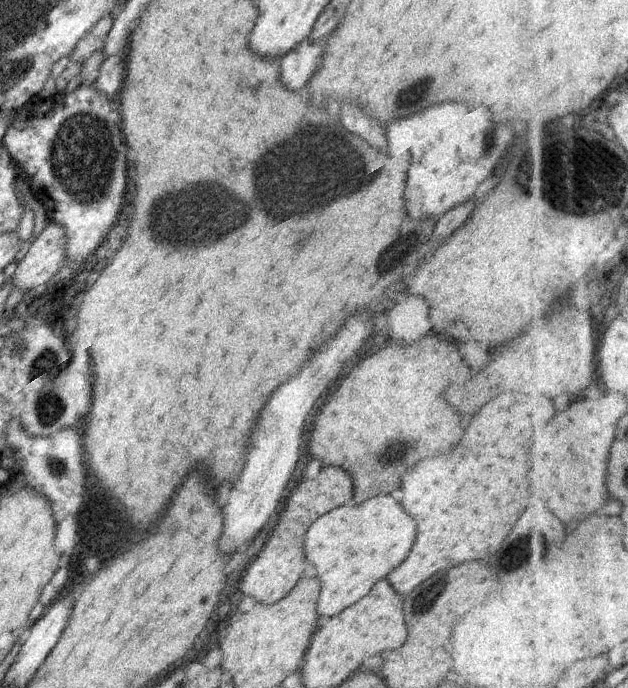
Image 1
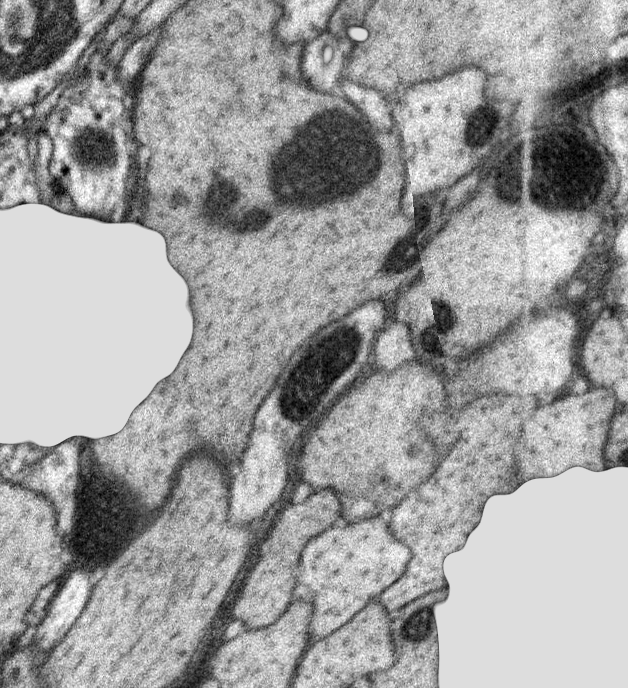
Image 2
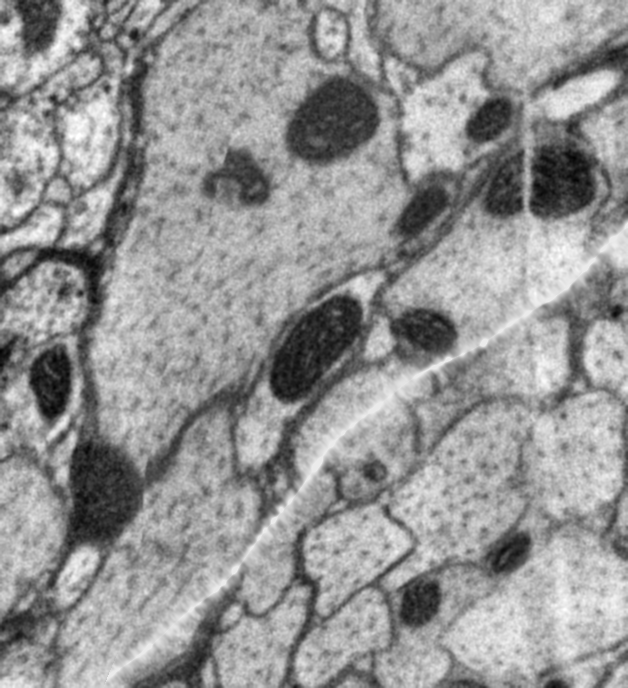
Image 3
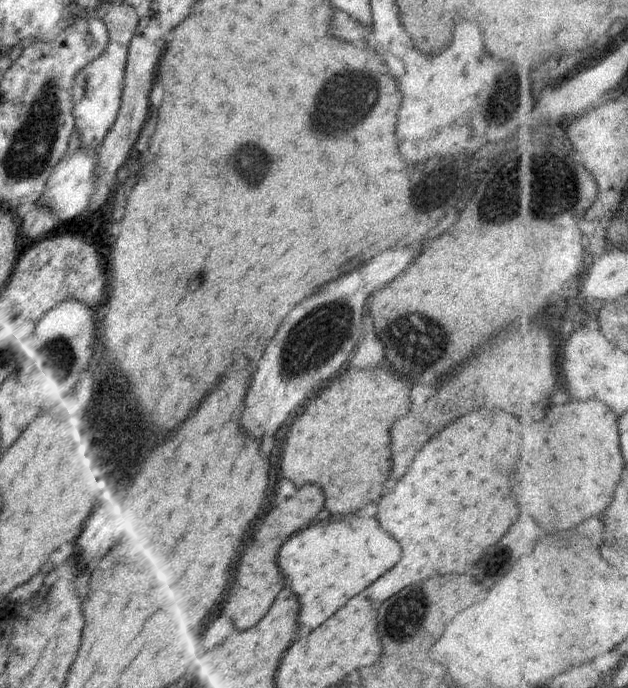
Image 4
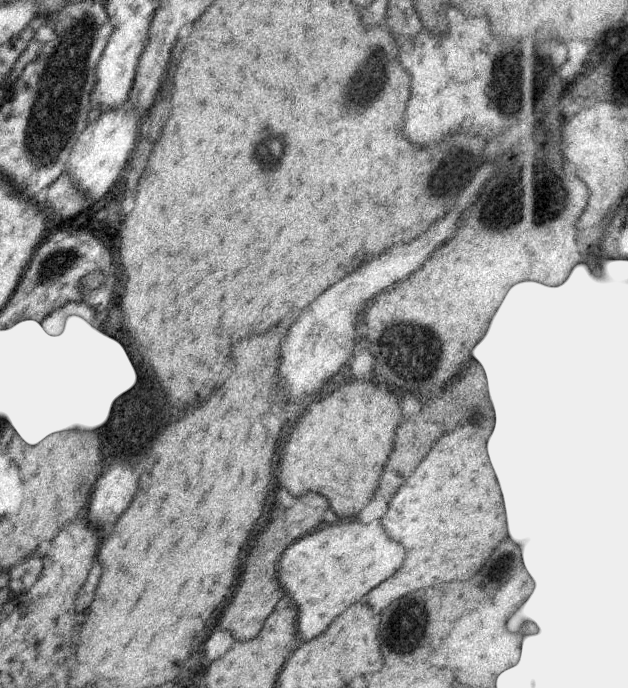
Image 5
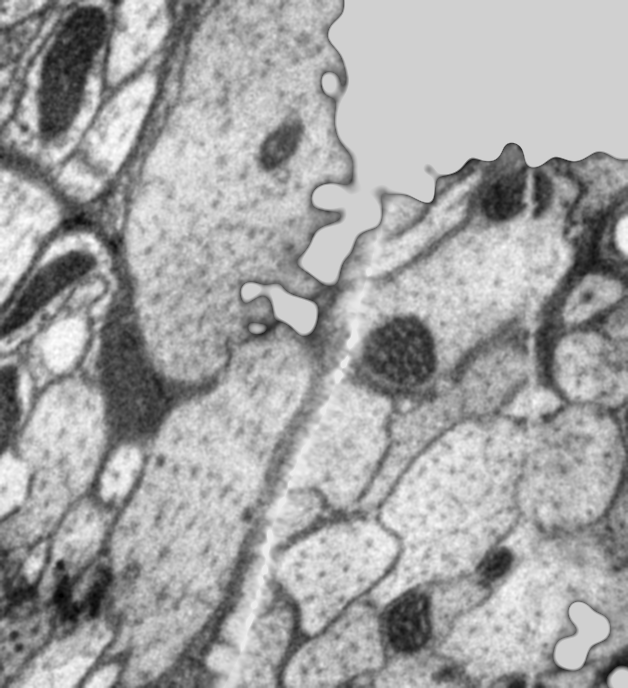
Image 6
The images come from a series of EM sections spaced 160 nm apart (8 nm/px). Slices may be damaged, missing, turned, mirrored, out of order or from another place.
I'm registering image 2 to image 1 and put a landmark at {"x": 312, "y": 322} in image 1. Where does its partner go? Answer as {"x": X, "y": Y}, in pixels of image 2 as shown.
{"x": 306, "y": 338}

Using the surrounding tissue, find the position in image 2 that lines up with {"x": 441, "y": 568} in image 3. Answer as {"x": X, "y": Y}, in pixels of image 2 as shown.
{"x": 437, "y": 592}

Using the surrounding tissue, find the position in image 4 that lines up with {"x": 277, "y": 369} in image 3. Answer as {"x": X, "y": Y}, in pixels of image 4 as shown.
{"x": 275, "y": 370}

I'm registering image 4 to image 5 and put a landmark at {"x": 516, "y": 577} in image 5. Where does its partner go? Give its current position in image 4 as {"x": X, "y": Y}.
{"x": 513, "y": 572}

